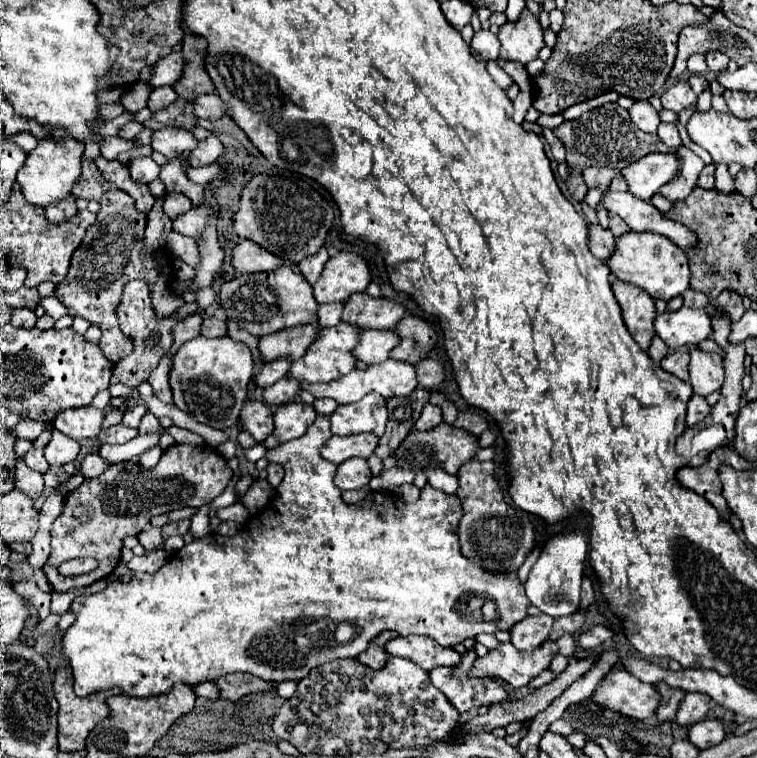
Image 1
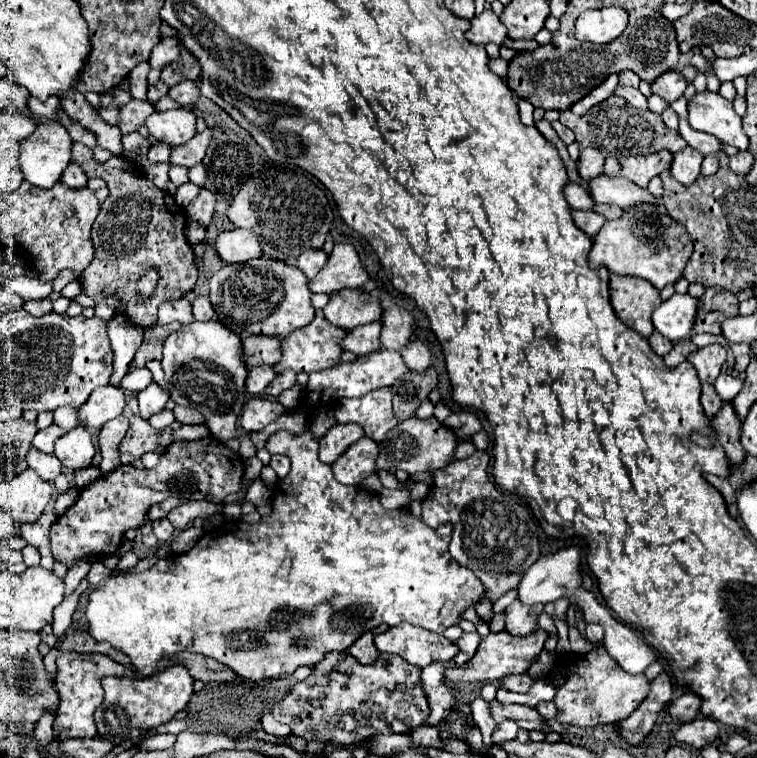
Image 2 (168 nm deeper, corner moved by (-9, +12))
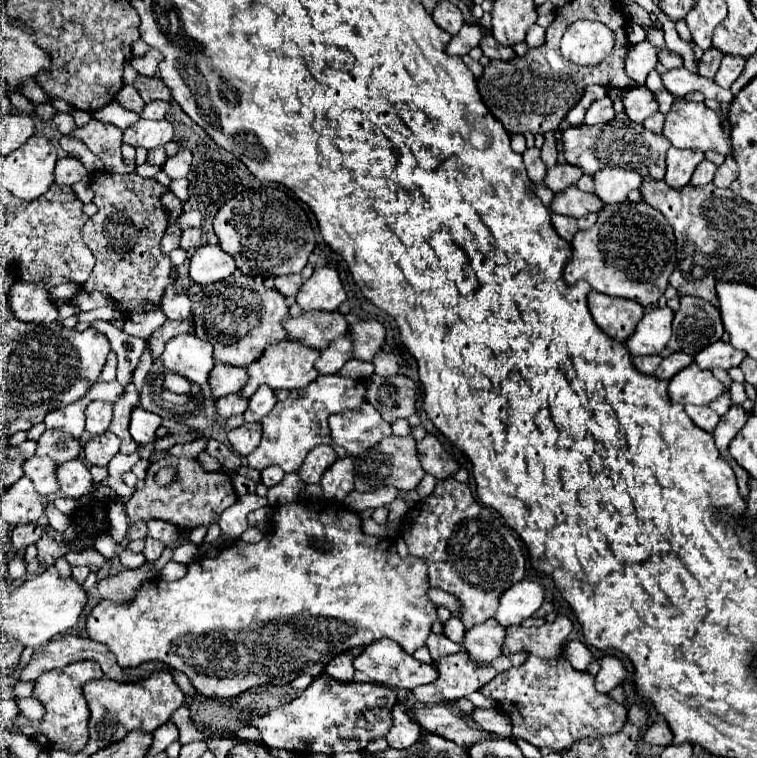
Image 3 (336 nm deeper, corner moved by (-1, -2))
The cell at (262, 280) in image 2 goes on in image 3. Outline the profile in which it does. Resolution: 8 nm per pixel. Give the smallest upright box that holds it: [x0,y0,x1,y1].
[193,272,289,368]

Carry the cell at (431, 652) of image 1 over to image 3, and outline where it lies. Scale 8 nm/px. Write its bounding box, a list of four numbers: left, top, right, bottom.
[355,638,437,690]

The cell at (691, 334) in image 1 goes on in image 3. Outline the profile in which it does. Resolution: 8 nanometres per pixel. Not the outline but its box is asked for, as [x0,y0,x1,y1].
[627,306,675,356]

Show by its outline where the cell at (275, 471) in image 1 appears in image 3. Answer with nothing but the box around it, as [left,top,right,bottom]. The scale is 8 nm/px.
[261,466,285,488]

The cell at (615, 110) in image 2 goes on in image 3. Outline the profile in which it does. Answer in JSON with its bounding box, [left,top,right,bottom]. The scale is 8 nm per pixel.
[561,122,671,180]

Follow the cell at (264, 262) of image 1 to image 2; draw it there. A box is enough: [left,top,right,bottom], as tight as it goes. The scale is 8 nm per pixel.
[213,228,261,264]

